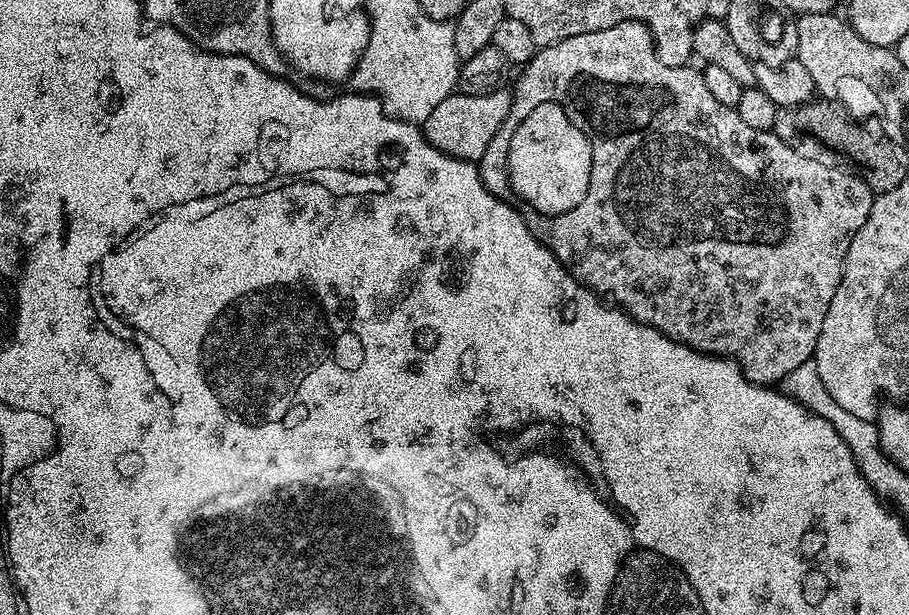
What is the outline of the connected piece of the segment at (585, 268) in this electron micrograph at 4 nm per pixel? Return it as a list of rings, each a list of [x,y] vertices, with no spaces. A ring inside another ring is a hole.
[[[623,20],[621,24],[615,24],[606,30],[594,30],[590,34],[578,34],[574,38],[566,38],[557,44],[543,45],[543,47],[534,54],[532,61],[529,62],[529,64],[523,65],[521,72],[524,73],[517,78],[516,88],[513,87],[511,89],[512,105],[510,106],[510,114],[506,114],[506,122],[502,122],[502,126],[498,126],[498,134],[494,134],[494,139],[490,141],[490,146],[486,146],[486,154],[482,154],[482,158],[478,161],[480,177],[486,186],[486,190],[490,190],[490,194],[494,194],[500,200],[511,201],[514,193],[512,191],[512,183],[508,181],[508,140],[511,138],[512,132],[518,130],[518,126],[524,121],[526,114],[530,114],[530,110],[534,110],[534,106],[538,106],[539,104],[561,104],[561,106],[564,107],[564,112],[570,118],[570,122],[574,122],[574,126],[578,126],[578,130],[582,130],[582,134],[586,134],[586,138],[592,147],[590,186],[586,190],[582,202],[578,202],[578,206],[574,206],[562,214],[547,216],[541,212],[536,212],[533,208],[524,206],[520,208],[520,217],[524,219],[524,225],[534,234],[534,238],[538,238],[538,242],[542,242],[542,246],[546,246],[551,250],[554,254],[554,258],[558,258],[558,262],[562,262],[562,266],[579,284],[585,284],[589,290],[595,292],[601,300],[613,306],[618,306],[620,311],[627,312],[628,315],[638,323],[658,330],[662,335],[668,336],[678,344],[689,344],[696,352],[705,352],[708,356],[722,356],[726,360],[734,361],[734,363],[743,370],[744,377],[749,380],[751,384],[762,384],[765,386],[779,385],[788,377],[790,370],[795,370],[798,366],[809,363],[809,361],[815,357],[816,347],[818,346],[818,334],[822,334],[822,322],[826,322],[826,310],[830,310],[830,302],[842,282],[844,259],[848,253],[848,244],[854,238],[854,234],[858,234],[858,230],[862,230],[862,222],[866,222],[866,218],[872,209],[874,194],[870,190],[870,186],[866,186],[866,182],[861,176],[851,176],[845,169],[826,166],[826,162],[818,162],[814,158],[806,158],[806,154],[798,154],[798,150],[791,148],[782,138],[778,138],[773,131],[753,130],[750,126],[746,126],[746,122],[742,122],[742,118],[738,118],[735,108],[722,106],[722,102],[717,102],[717,100],[710,95],[710,90],[706,87],[706,82],[704,81],[703,71],[696,69],[695,72],[692,66],[685,66],[683,68],[679,68],[678,66],[666,66],[661,62],[656,56],[656,50],[652,43],[651,30],[648,29],[647,24],[642,24],[639,20]]]

